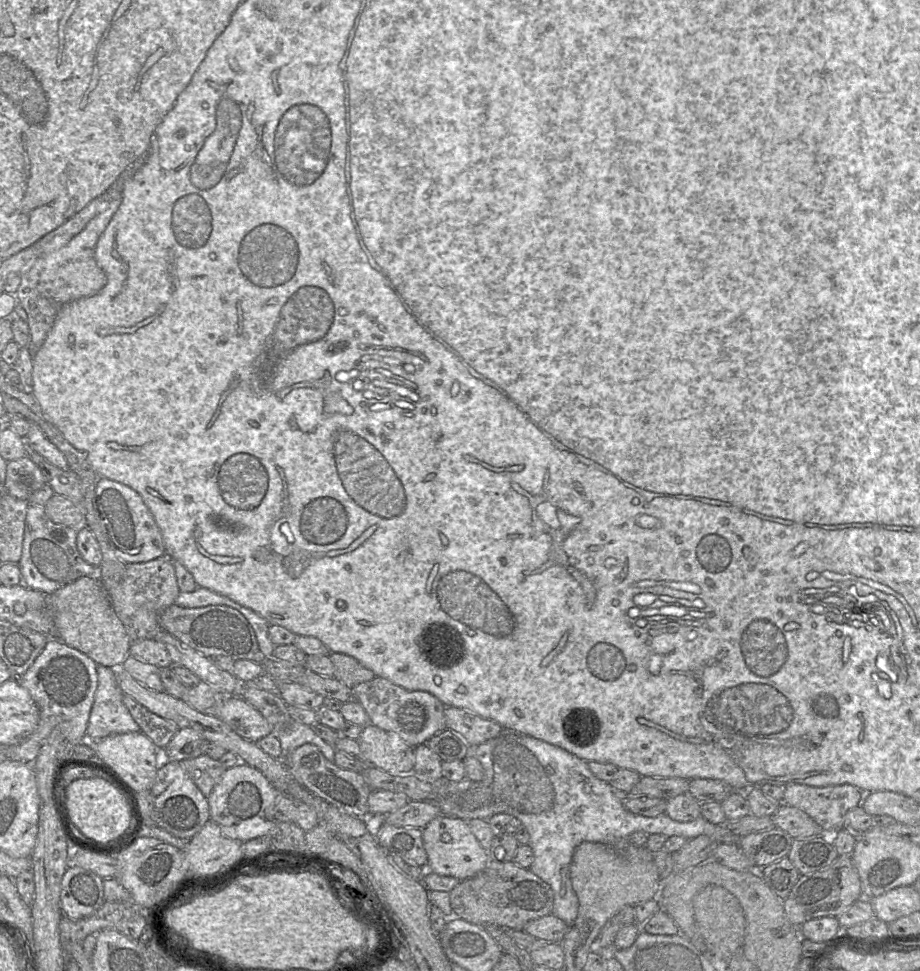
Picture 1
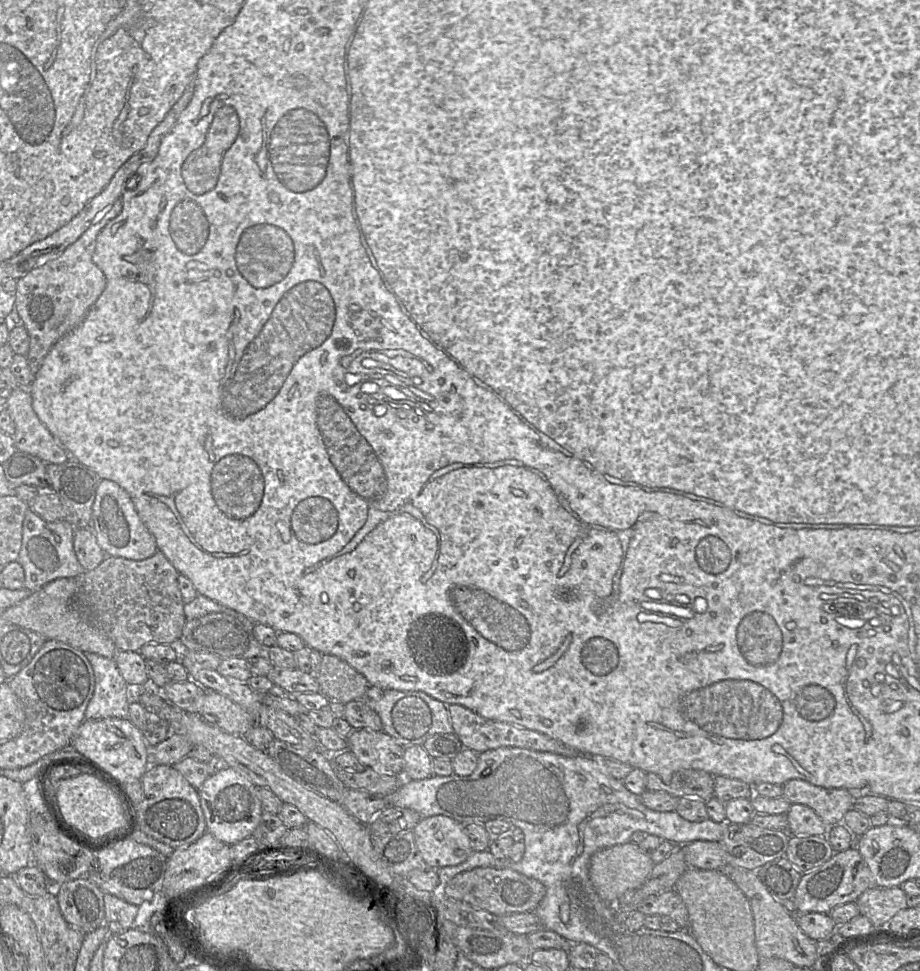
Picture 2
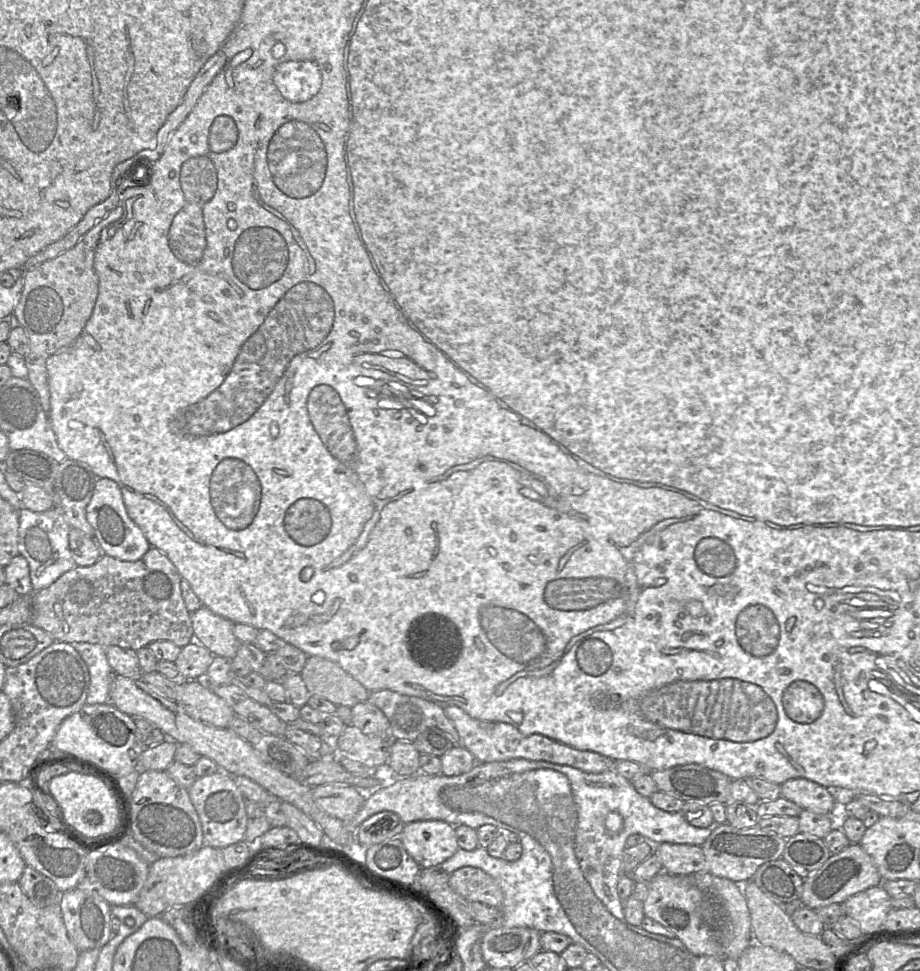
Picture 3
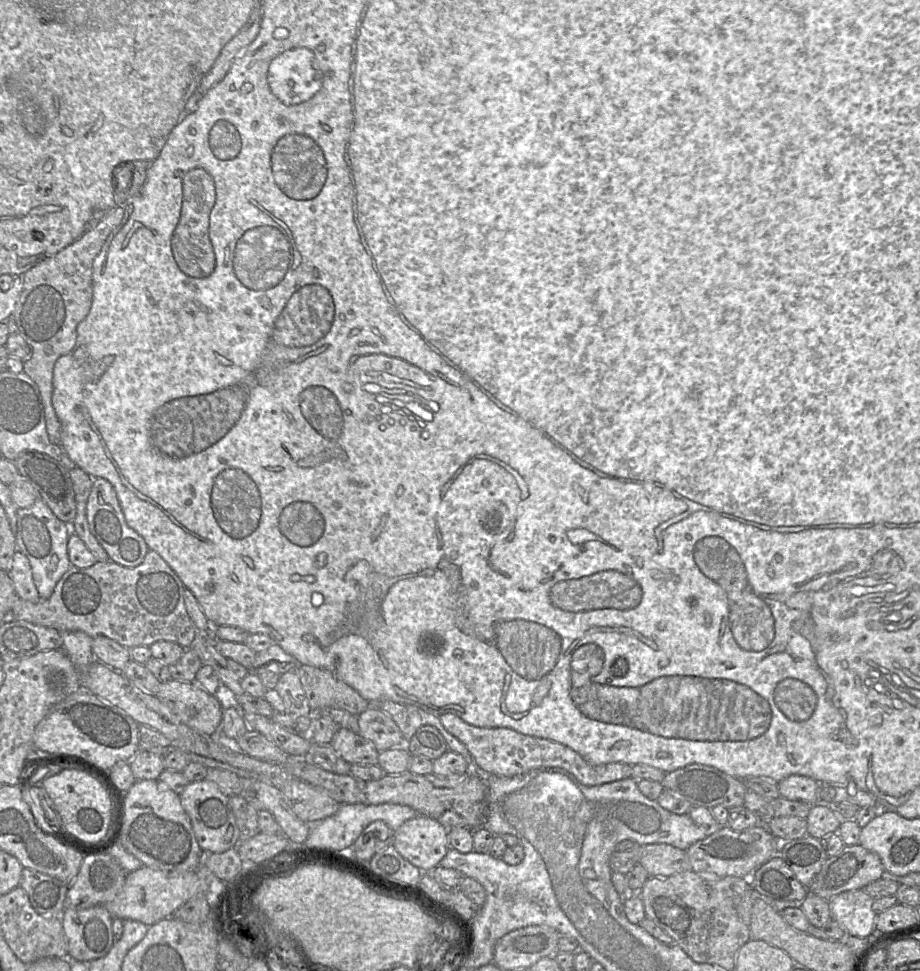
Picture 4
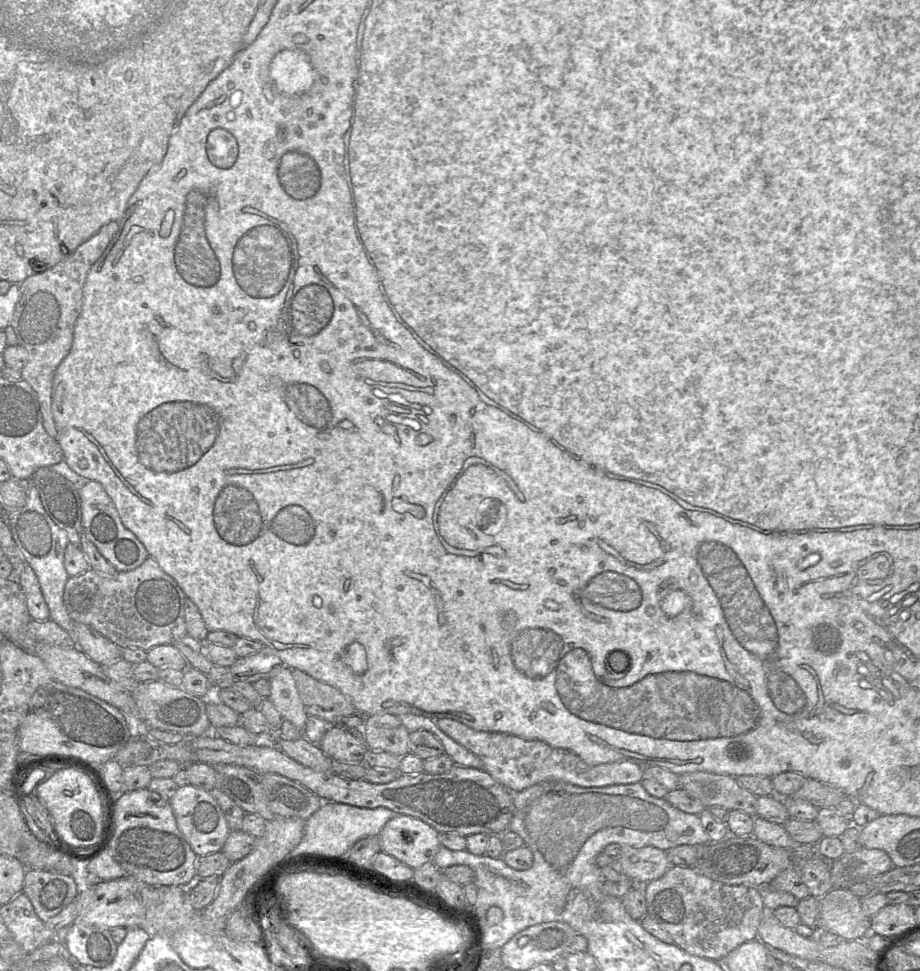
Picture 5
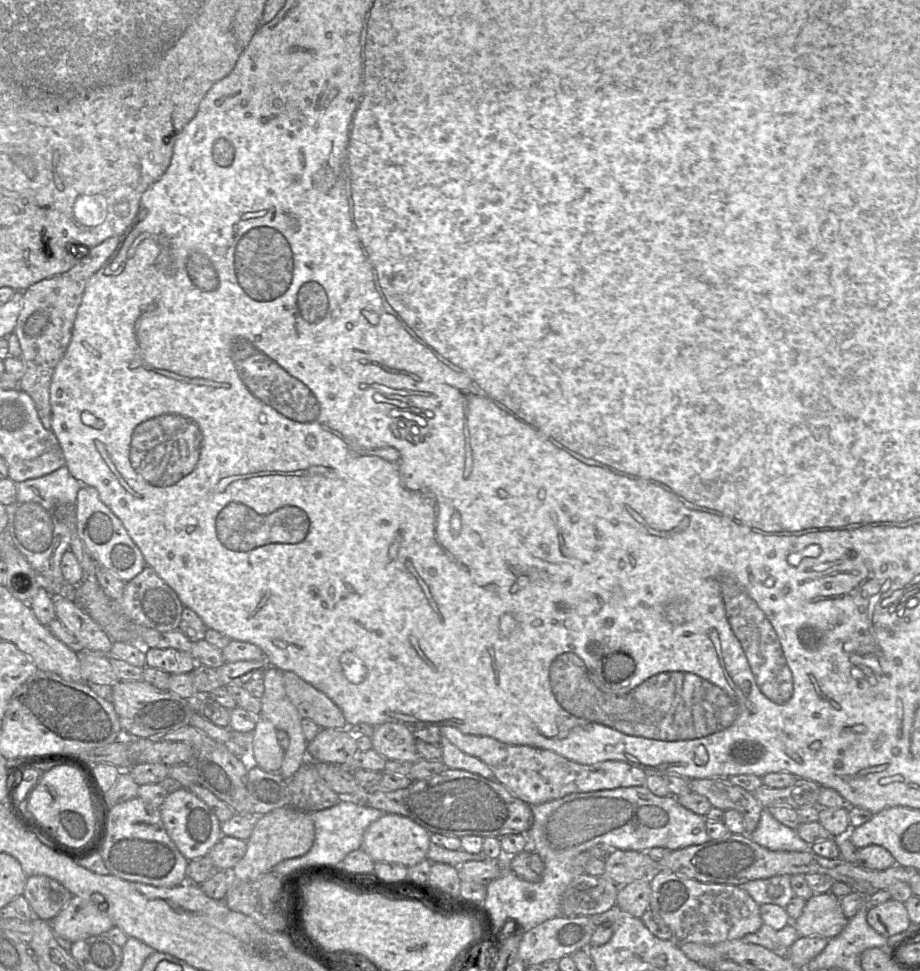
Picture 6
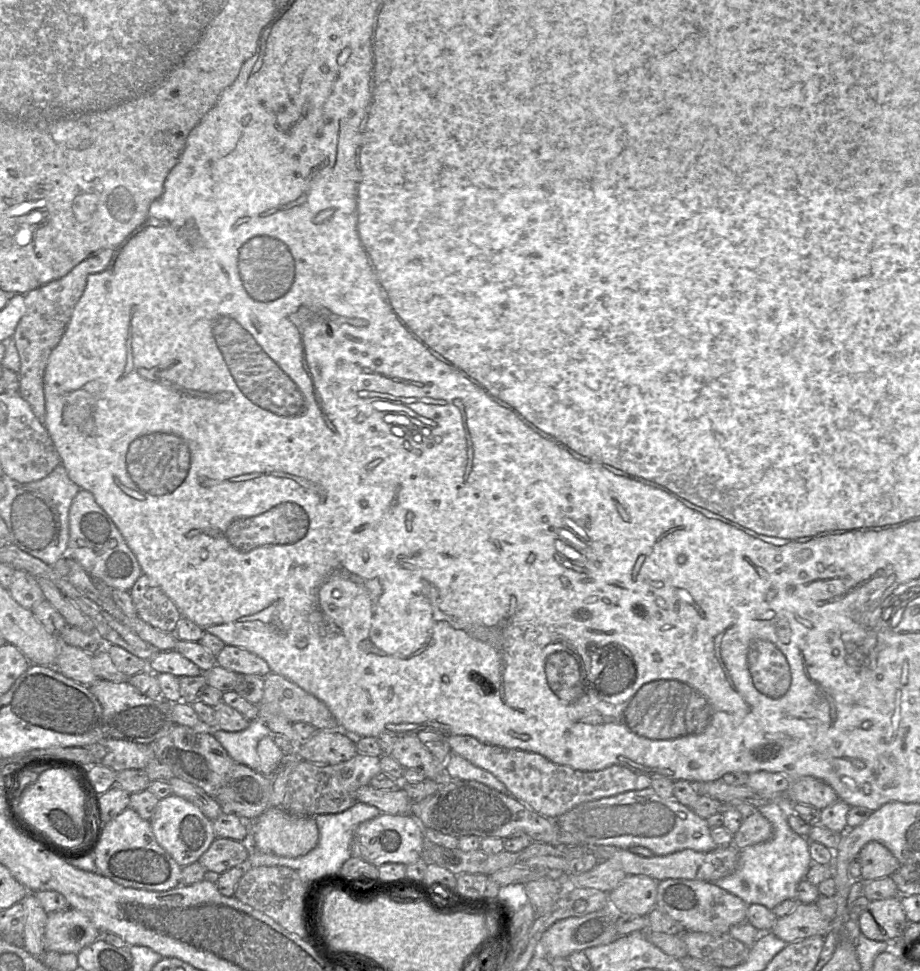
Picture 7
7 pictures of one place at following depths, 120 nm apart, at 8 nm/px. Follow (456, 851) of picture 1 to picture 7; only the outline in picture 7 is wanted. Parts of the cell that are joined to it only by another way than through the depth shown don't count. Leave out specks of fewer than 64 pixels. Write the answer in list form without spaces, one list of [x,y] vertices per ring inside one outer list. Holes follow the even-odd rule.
[[[381,813],[355,829],[351,842],[351,856],[380,867],[387,863],[410,865],[422,858],[424,828],[411,814]]]

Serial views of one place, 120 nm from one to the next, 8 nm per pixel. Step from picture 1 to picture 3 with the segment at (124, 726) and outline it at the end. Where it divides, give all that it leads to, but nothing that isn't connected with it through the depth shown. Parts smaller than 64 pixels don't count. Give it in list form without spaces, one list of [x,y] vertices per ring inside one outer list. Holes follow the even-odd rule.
[[[87,642],[71,644],[88,667],[90,683],[86,704],[110,703],[110,685],[114,674],[110,667],[105,647]]]

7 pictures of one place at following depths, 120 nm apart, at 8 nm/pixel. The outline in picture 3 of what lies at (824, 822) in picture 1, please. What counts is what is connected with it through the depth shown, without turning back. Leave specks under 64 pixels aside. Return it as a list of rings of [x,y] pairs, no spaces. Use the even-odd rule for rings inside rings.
[[[793,778],[781,786],[781,796],[793,801],[802,809],[816,813],[831,814],[835,799],[826,787],[806,778]]]

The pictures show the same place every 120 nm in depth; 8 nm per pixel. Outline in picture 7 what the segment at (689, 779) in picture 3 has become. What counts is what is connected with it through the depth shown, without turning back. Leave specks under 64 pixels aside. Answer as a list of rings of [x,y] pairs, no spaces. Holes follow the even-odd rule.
[[[744,802],[723,803],[732,806],[741,814],[741,825],[733,834],[732,844],[739,850],[747,846],[769,841],[774,834],[772,824],[759,812],[759,810]]]

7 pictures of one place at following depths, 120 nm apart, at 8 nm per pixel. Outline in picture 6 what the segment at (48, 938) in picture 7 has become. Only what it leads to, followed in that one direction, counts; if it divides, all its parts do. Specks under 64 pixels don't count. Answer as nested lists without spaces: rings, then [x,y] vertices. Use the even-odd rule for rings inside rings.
[[[73,896],[68,904],[51,921],[57,937],[69,943],[106,934],[114,927],[108,914],[90,899]]]

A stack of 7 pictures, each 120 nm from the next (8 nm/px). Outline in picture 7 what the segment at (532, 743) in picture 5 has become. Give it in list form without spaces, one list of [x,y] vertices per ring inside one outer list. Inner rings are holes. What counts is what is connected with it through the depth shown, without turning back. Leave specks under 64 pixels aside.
[[[469,735],[446,736],[451,753],[487,770],[505,785],[511,796],[536,813],[552,820],[558,819],[583,802],[614,796],[626,791],[642,790],[651,785],[652,778],[649,776],[636,774],[619,765],[597,771],[581,771],[553,763],[535,752],[485,744]]]

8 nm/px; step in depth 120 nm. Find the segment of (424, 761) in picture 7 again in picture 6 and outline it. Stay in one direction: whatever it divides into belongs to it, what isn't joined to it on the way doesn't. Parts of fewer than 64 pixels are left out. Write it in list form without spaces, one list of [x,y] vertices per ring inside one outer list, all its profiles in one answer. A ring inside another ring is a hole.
[[[387,722],[374,726],[372,749],[387,760],[406,761],[414,764],[420,760],[412,729],[405,724]]]

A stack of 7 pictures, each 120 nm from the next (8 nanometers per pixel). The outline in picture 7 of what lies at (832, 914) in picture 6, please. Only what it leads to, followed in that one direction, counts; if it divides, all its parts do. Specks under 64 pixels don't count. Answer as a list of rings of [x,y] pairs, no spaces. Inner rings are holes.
[[[810,903],[797,904],[788,915],[777,918],[770,932],[789,944],[815,935],[825,937],[830,930],[831,921]]]

